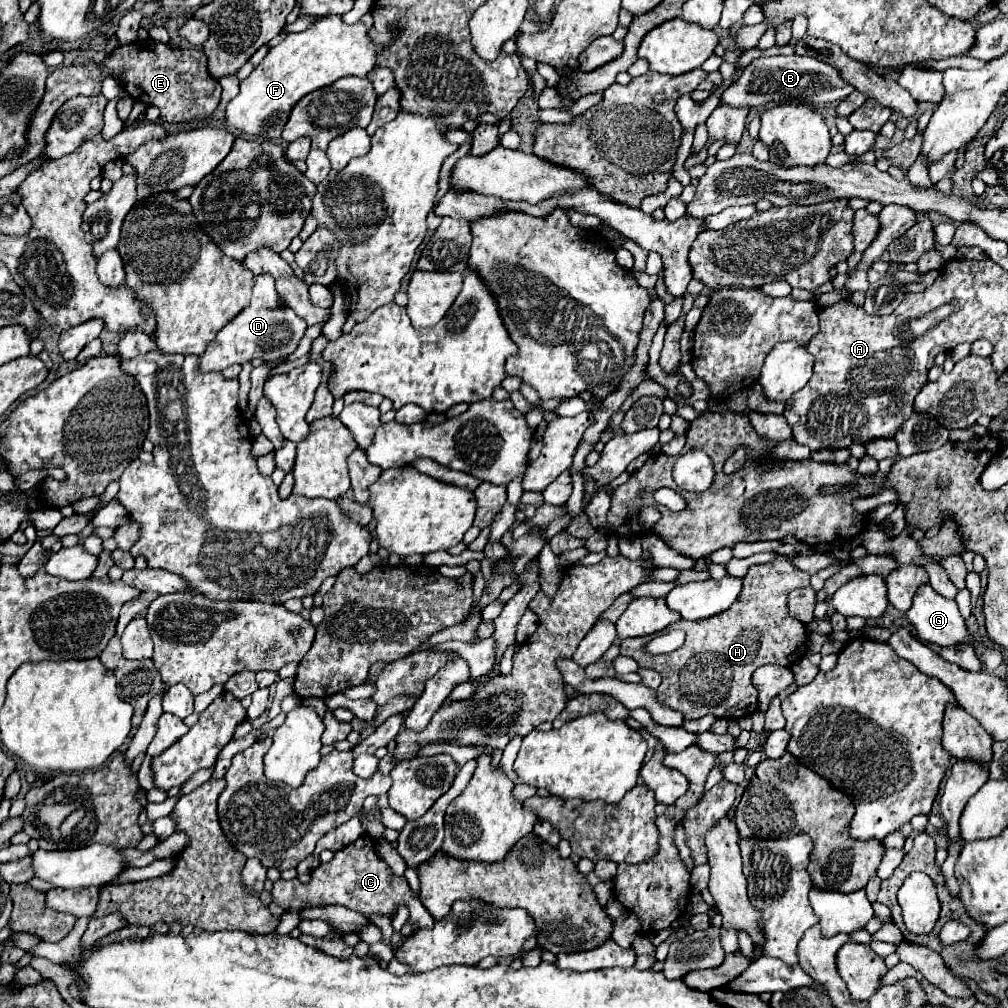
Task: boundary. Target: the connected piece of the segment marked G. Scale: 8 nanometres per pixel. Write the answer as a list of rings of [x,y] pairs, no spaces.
[[[931,585],[919,587],[907,619],[915,625],[919,637],[937,647],[953,647],[959,643],[975,645],[965,619],[953,599],[945,599]]]

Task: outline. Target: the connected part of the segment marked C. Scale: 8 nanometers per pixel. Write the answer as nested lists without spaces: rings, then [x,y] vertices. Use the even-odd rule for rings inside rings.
[[[369,837],[357,839],[355,843],[337,851],[333,861],[321,863],[317,869],[313,869],[311,881],[307,885],[303,885],[299,879],[291,879],[291,881],[279,879],[279,881],[275,881],[271,893],[273,893],[273,901],[277,905],[281,905],[283,909],[293,909],[293,907],[301,909],[303,905],[309,905],[309,907],[343,905],[351,911],[363,913],[365,917],[371,913],[381,913],[381,915],[391,917],[391,913],[397,907],[407,905],[409,913],[411,913],[409,919],[417,929],[431,927],[435,923],[435,919],[423,907],[419,897],[413,897],[407,879],[393,875],[391,869],[387,867],[387,863],[381,857],[377,857],[375,845],[373,845],[373,841],[369,841]],[[331,901],[341,901],[341,903],[331,903]]]

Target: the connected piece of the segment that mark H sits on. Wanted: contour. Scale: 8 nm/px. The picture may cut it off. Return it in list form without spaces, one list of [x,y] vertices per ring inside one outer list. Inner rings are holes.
[[[787,557],[753,565],[743,579],[741,595],[727,611],[709,619],[681,619],[671,625],[687,633],[683,647],[667,655],[649,655],[645,651],[649,637],[635,637],[621,641],[621,655],[633,657],[639,667],[659,671],[663,677],[659,701],[681,711],[685,719],[699,719],[711,711],[721,719],[741,719],[757,709],[757,691],[751,683],[755,669],[769,663],[793,665],[807,653],[805,625],[787,611],[787,595],[807,585],[809,573],[797,569]]]

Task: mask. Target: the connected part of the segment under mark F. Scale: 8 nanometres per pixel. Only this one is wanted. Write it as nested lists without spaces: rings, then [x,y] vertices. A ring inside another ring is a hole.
[[[367,13],[353,25],[343,23],[341,17],[323,17],[301,33],[289,33],[241,83],[239,95],[229,101],[227,127],[231,131],[243,131],[255,137],[279,139],[291,107],[303,95],[331,85],[347,75],[367,77],[367,73],[377,65],[377,55],[383,51],[383,47],[371,43],[371,27],[373,17]]]

